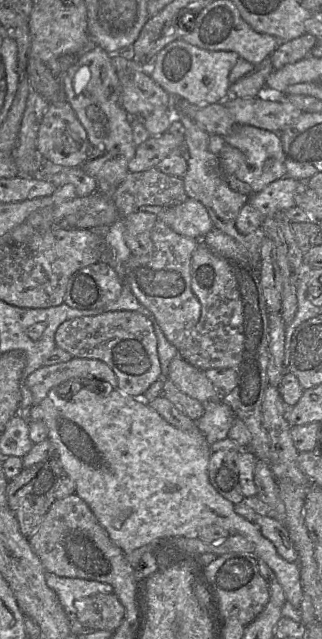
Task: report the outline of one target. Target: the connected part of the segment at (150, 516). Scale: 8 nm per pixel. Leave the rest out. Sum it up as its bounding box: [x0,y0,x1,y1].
[25,384,303,609]

